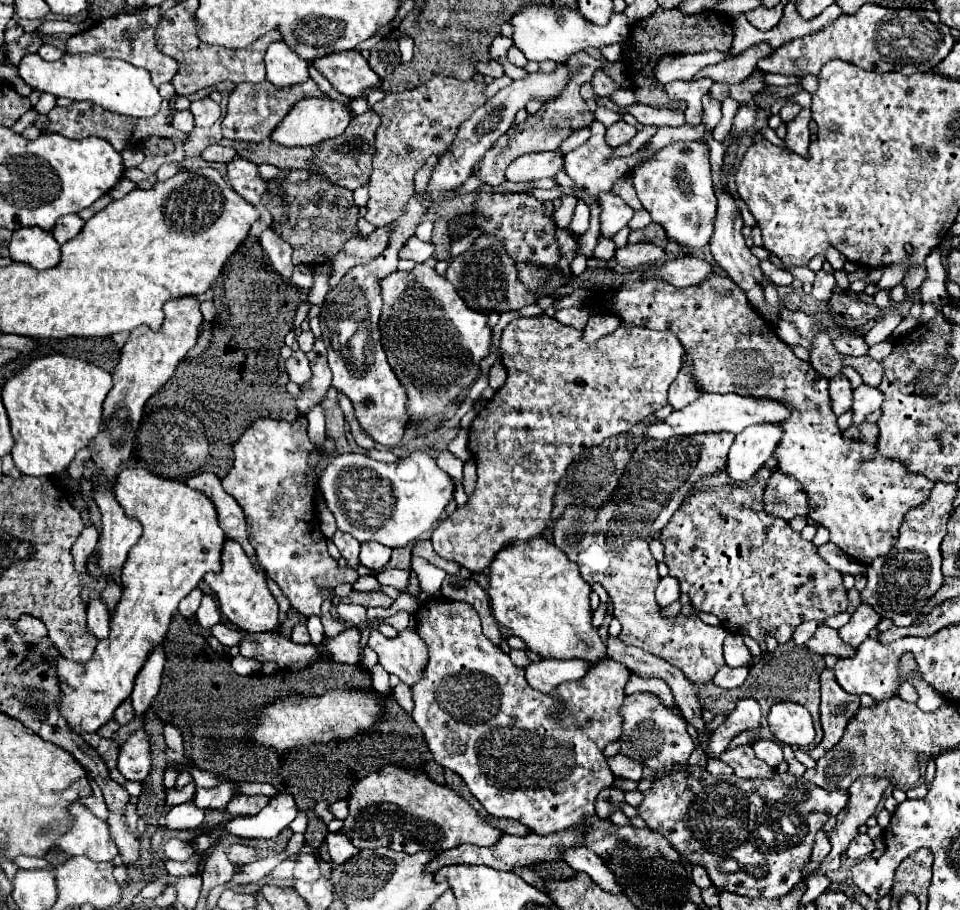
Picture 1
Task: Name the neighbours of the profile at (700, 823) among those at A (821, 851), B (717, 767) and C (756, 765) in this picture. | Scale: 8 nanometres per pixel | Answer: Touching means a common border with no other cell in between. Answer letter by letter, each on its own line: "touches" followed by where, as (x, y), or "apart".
A: touches (810, 852)
B: touches (717, 775)
C: touches (753, 778)

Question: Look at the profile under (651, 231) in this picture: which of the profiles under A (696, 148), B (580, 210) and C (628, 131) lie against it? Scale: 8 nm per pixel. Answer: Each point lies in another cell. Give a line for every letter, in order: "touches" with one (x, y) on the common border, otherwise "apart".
A: touches (662, 227)
B: apart
C: apart

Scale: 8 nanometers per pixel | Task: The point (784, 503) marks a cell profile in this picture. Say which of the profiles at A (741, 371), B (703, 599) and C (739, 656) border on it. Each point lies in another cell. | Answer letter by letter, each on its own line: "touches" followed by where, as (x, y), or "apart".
A: touches (800, 485)
B: touches (764, 504)
C: apart

